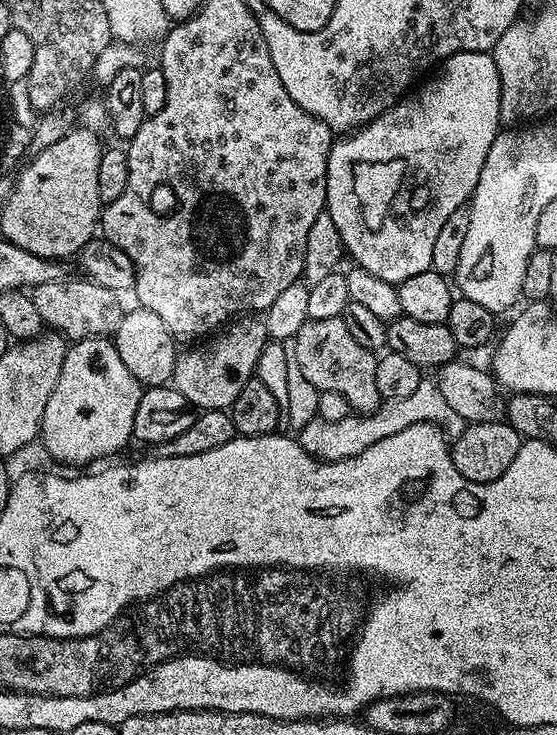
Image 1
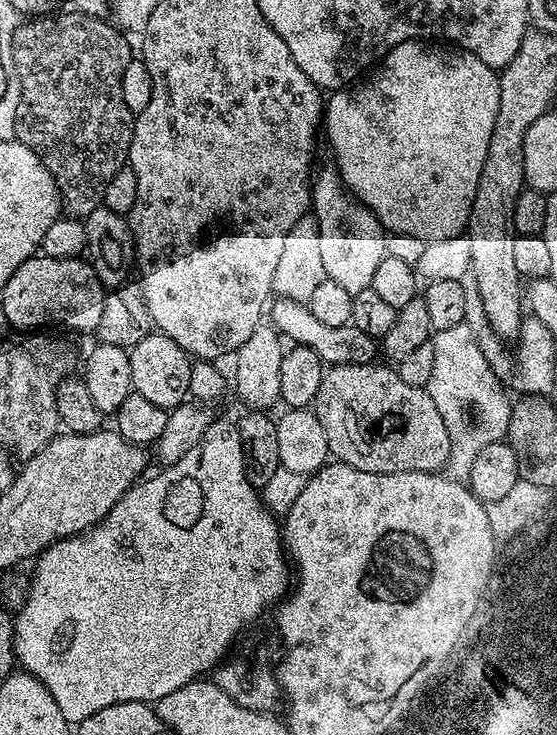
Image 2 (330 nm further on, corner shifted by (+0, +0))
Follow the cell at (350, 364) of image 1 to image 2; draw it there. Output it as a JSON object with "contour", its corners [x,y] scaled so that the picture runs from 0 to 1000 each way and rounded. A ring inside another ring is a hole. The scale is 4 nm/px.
{"contour":[[[601,495],[585,505],[560,556],[585,589],[591,619],[652,644],[792,641],[808,618],[806,585],[767,529],[732,525],[713,502],[664,495]]]}

